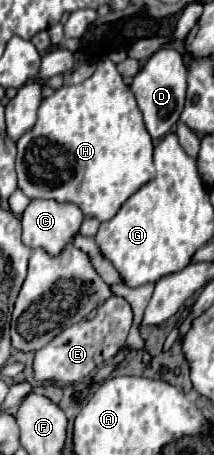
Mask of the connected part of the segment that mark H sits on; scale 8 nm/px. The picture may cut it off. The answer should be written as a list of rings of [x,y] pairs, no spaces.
[[[109,57],[99,61],[97,71],[87,81],[61,87],[51,97],[43,99],[35,127],[17,141],[17,149],[17,183],[29,199],[55,199],[61,203],[71,201],[79,205],[85,215],[93,215],[99,221],[111,219],[127,197],[155,177],[153,139],[145,131],[133,91],[125,85]]]

